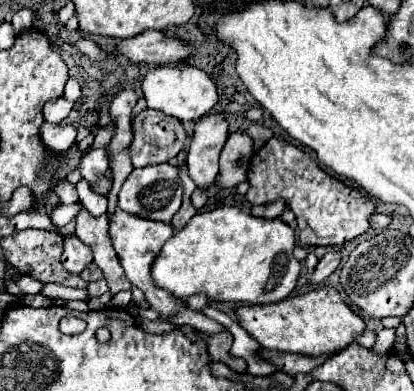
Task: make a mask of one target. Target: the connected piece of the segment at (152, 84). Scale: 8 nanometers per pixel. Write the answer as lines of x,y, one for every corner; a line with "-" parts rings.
158,66
152,68
144,80
142,80
142,92
146,98
148,108
154,110
162,110
168,116
174,116
182,122
186,120
198,120
202,116
206,116
214,104
218,102
218,92
216,92
216,84
212,82
212,78
194,66

